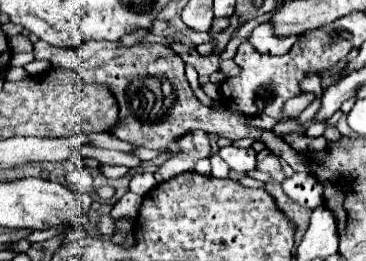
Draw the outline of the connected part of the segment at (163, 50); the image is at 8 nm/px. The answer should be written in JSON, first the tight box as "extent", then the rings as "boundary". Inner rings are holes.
{"extent":[34,41,310,173],"boundary":[[[38,41],[34,43],[34,57],[48,59],[52,61],[52,65],[68,67],[76,71],[86,83],[108,85],[120,105],[120,123],[112,129],[112,135],[136,147],[166,149],[166,145],[170,141],[176,141],[182,133],[202,129],[206,133],[216,133],[220,137],[230,137],[234,141],[242,137],[260,137],[264,145],[268,145],[268,149],[274,155],[284,157],[284,161],[294,171],[298,173],[310,171],[308,157],[296,153],[280,137],[274,137],[272,131],[248,131],[246,117],[238,115],[238,111],[224,107],[222,109],[204,107],[190,89],[190,83],[184,75],[182,59],[164,43],[136,43],[132,47],[124,47],[112,41],[96,41],[96,43],[84,43],[84,47],[76,51],[64,51],[52,47],[50,43]]]}

